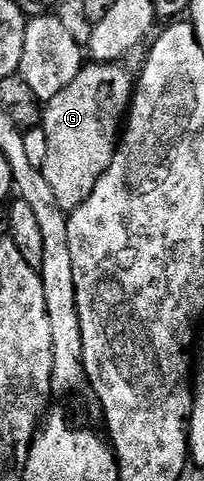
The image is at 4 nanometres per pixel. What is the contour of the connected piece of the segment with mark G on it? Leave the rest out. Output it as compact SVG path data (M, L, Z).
M120 62L85 63L62 94L54 94L54 98L43 105L46 162L42 171L58 206L66 213L72 213L94 194L98 178L106 174L112 155L116 153L122 121L134 95L133 73L131 76L124 67Z

